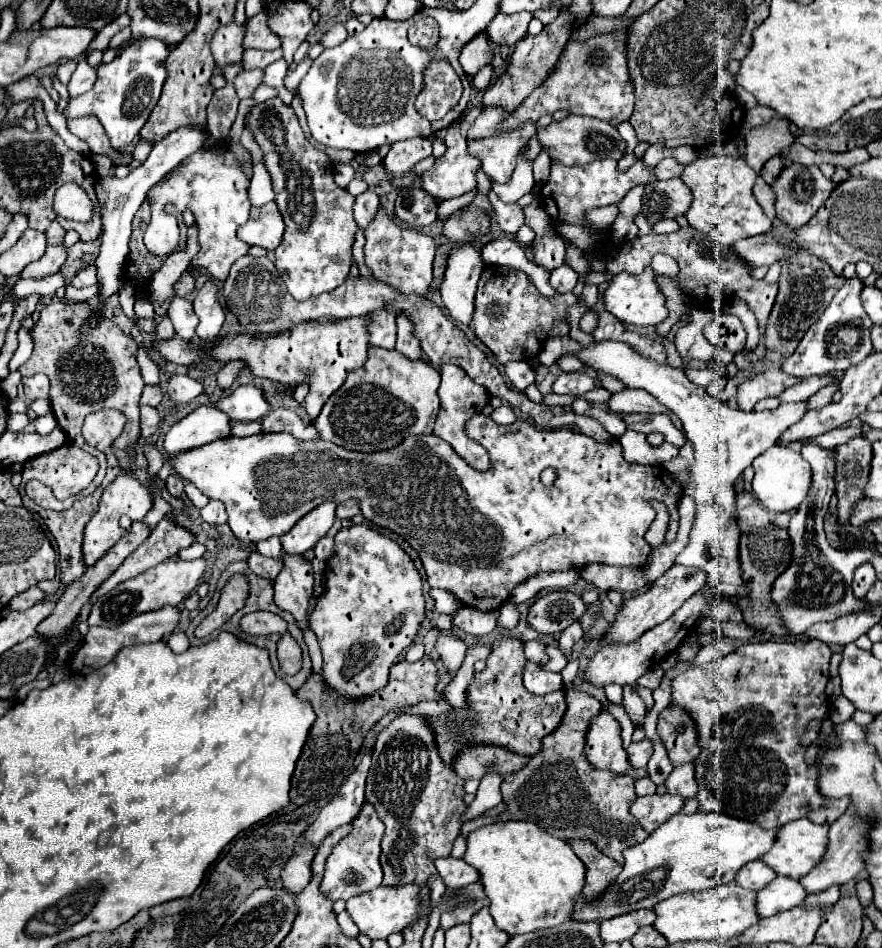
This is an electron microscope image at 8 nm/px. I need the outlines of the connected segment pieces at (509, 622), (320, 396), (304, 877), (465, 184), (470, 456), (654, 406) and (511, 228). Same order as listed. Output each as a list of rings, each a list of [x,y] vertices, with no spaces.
[[[504,603],[500,607],[498,625],[506,627],[506,629],[512,629],[512,627],[516,627],[516,623],[518,623],[518,611],[516,611],[516,607],[512,603]]]
[[[368,315],[346,317],[334,323],[300,323],[290,331],[268,339],[228,333],[218,347],[212,349],[212,357],[226,363],[232,359],[244,359],[256,377],[268,377],[290,385],[308,383],[310,391],[306,411],[314,421],[328,397],[344,383],[346,375],[364,365],[368,357]]]
[[[300,847],[300,851],[296,851],[294,857],[288,859],[286,867],[282,869],[282,885],[284,889],[288,889],[290,893],[302,893],[302,889],[308,885],[308,881],[312,879],[312,871],[310,871],[310,863],[314,859],[314,851],[308,847]]]
[[[450,129],[445,136],[446,153],[436,159],[432,169],[422,175],[422,187],[438,201],[460,197],[476,189],[476,173],[480,159],[470,157],[466,139],[458,129]]]
[[[442,365],[440,367],[440,375],[442,375],[442,383],[438,387],[438,397],[440,397],[440,413],[436,419],[436,427],[434,427],[434,435],[438,435],[440,439],[448,441],[452,445],[452,449],[474,469],[488,469],[490,467],[490,459],[488,453],[482,445],[478,445],[476,441],[472,441],[466,433],[464,433],[464,425],[468,423],[468,417],[474,417],[476,413],[480,413],[488,401],[490,395],[486,393],[486,389],[482,385],[476,385],[466,373],[464,369],[456,367],[456,365]]]
[[[624,389],[620,393],[614,393],[608,401],[608,409],[614,413],[668,413],[656,397],[650,393],[644,393],[642,389]]]
[[[494,191],[490,193],[488,199],[490,199],[492,211],[494,211],[494,217],[496,217],[496,223],[500,225],[500,229],[506,235],[516,235],[516,231],[524,225],[522,207],[518,203],[502,203]]]

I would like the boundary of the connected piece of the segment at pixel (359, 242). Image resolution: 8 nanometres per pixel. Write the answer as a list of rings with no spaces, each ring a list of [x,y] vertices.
[[[358,227],[358,231],[356,231],[356,241],[354,241],[354,261],[358,263],[358,269],[360,269],[360,273],[364,275],[364,277],[372,277],[372,273],[370,273],[370,269],[366,269],[366,265],[364,265],[364,231]]]

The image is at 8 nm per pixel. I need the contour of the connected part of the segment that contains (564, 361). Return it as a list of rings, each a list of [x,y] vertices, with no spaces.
[[[568,355],[560,357],[558,365],[560,365],[560,369],[566,371],[566,373],[574,373],[574,371],[578,371],[578,369],[584,367],[584,365],[580,365],[580,359],[578,359],[578,357],[568,357]]]

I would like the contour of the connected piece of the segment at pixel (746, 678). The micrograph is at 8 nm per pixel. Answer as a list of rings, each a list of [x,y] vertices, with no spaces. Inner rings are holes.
[[[796,639],[796,641],[758,641],[758,643],[746,643],[742,647],[738,647],[734,653],[726,655],[726,657],[720,657],[708,665],[700,665],[700,667],[692,667],[688,671],[684,671],[682,675],[678,675],[674,681],[672,681],[672,703],[674,705],[680,705],[680,707],[686,707],[690,711],[690,715],[694,717],[696,721],[696,727],[698,727],[698,733],[700,733],[700,755],[698,759],[694,761],[694,767],[696,767],[696,781],[698,781],[698,793],[696,793],[696,799],[700,803],[700,811],[718,811],[718,813],[726,813],[726,815],[732,815],[732,817],[740,817],[740,819],[748,819],[748,821],[756,821],[758,825],[762,825],[764,829],[772,829],[776,825],[784,825],[788,821],[794,821],[794,819],[802,819],[802,817],[808,817],[810,821],[814,823],[832,823],[836,821],[850,805],[850,797],[842,797],[842,799],[826,799],[820,789],[818,789],[818,781],[820,781],[820,763],[822,763],[822,755],[838,743],[836,739],[836,733],[832,733],[822,745],[818,745],[818,755],[816,755],[816,761],[812,765],[806,763],[806,747],[802,745],[802,737],[804,733],[808,731],[808,725],[810,721],[818,721],[822,725],[822,721],[826,717],[830,717],[832,713],[832,701],[826,699],[826,683],[830,681],[830,671],[828,671],[828,665],[830,665],[830,657],[832,657],[832,651],[828,645],[824,645],[822,641],[802,641],[802,639]]]

